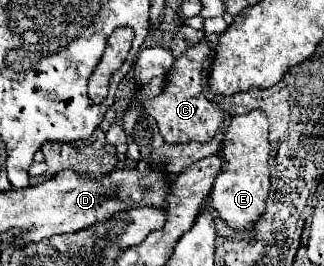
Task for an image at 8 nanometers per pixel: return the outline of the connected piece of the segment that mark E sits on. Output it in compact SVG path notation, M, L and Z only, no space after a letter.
M251 110L243 116L233 116L225 130L223 140L223 172L213 184L213 206L219 210L221 218L233 228L249 228L265 212L265 198L269 194L269 122L263 110Z

